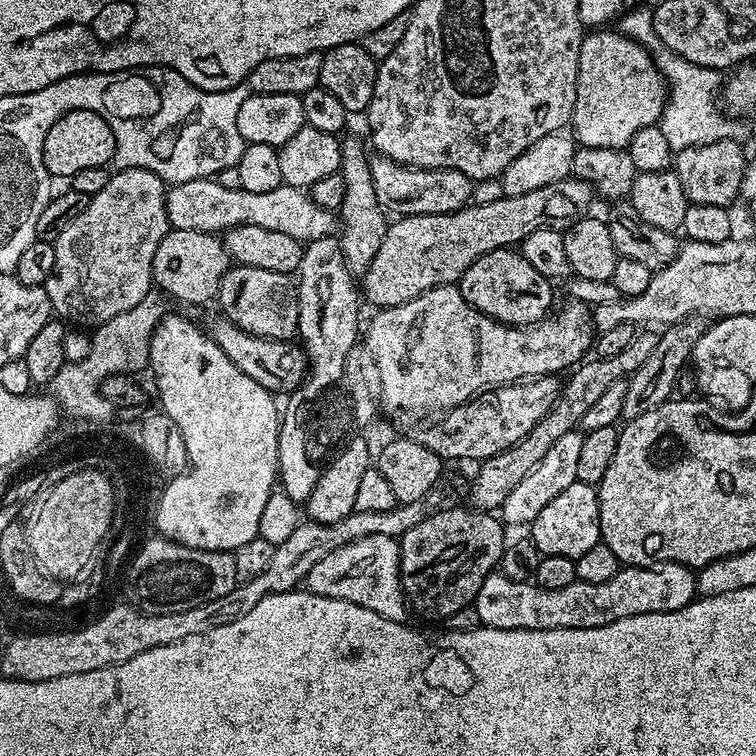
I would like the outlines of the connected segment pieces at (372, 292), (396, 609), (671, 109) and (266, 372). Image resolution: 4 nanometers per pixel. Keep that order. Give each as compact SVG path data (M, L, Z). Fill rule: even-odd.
M575 178L562 182L550 182L550 186L541 186L527 194L506 196L497 195L497 200L484 200L481 204L469 203L467 208L460 208L450 214L430 214L429 216L401 216L389 223L382 246L374 254L374 262L362 273L362 296L365 301L376 304L377 309L393 308L402 302L410 302L431 288L441 288L443 284L455 285L490 250L519 246L526 238L539 228L567 229L569 224L589 215L588 207L594 201L592 185Z
M374 534L373 537L359 538L327 554L314 566L314 570L310 570L306 588L316 596L338 598L366 606L366 610L374 610L374 614L382 614L382 618L401 622L409 619L410 605L400 585L400 542L394 536Z
M664 50L661 53L658 56L658 67L666 81L666 99L658 123L662 134L666 134L666 142L670 142L673 153L690 146L706 146L710 142L743 141L748 132L744 120L729 115L718 107L718 93L722 88L721 73L715 68L703 68L694 62L686 62L673 52Z
M220 314L212 325L207 325L206 331L212 337L213 342L246 374L246 378L254 378L258 386L262 386L267 392L273 394L290 394L304 381L308 373L308 357L304 355L304 349L299 343L292 340L271 340L270 338L258 338L251 336L246 330L234 326L228 317Z

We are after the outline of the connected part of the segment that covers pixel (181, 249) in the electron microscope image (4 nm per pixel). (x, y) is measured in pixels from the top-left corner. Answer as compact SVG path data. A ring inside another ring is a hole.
M172 228L154 250L152 278L161 293L184 304L204 304L220 295L220 283L230 267L230 257L219 235Z

